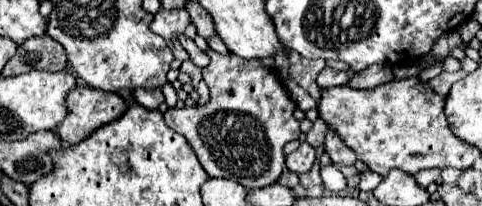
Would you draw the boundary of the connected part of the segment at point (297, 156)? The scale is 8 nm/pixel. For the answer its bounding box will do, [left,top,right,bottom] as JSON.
[287,142,315,172]

